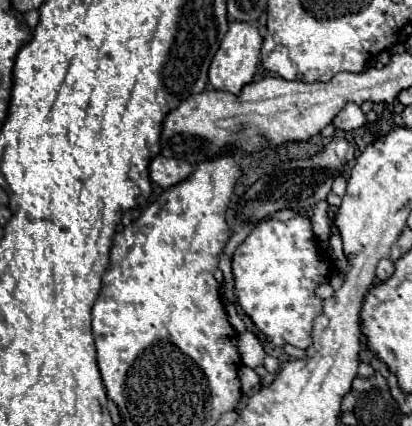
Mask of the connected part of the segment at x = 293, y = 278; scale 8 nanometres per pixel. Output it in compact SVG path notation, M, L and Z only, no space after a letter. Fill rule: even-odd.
M305 217L289 221L265 219L253 227L233 253L233 279L239 305L277 347L291 343L307 349L311 345L311 325L323 309L315 287L329 279L329 275L331 263L319 259L313 227Z

